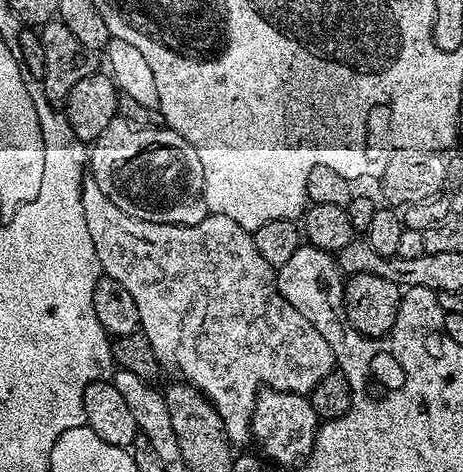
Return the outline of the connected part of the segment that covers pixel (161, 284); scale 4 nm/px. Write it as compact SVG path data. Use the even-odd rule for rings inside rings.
M90 177L81 185L81 204L85 211L85 229L96 247L102 274L125 285L129 297L137 305L139 326L152 343L160 364L176 363L184 380L197 388L221 413L232 444L252 442L251 418L255 396L261 389L292 391L310 396L325 376L336 370L335 347L311 323L301 317L275 284L275 271L257 253L255 236L241 229L230 217L208 214L197 225L154 223L129 217L117 209Z

